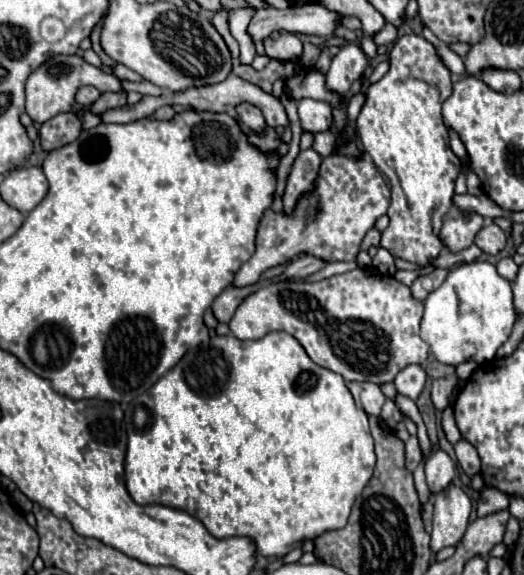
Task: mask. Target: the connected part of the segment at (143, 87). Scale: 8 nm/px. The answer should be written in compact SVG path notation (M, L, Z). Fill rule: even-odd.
M121 80L121 84L123 89L126 92L138 92L141 95L148 95L148 96L160 96L161 89L154 84L143 80L142 82L130 82Z

